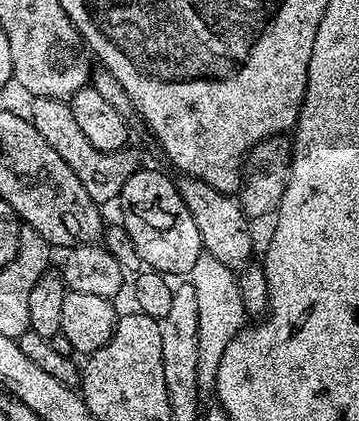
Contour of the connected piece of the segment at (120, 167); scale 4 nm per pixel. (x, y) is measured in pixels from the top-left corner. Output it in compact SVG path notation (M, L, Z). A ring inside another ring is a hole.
M38 95L31 102L28 111L26 110L26 118L32 122L34 129L38 129L38 134L45 139L46 145L50 145L50 149L54 149L54 153L58 153L58 157L62 157L62 161L66 161L70 169L74 169L74 177L78 177L78 181L86 185L86 193L90 193L94 202L107 205L111 199L112 202L119 200L122 185L130 181L134 172L141 170L139 153L132 151L133 149L122 151L94 149L94 145L90 145L90 140L83 135L78 121L74 121L71 106L63 99Z

